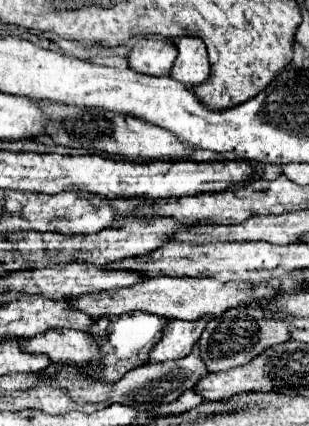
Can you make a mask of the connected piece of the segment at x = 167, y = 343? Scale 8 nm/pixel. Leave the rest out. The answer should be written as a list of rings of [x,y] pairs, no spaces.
[[[204,317],[198,321],[172,319],[166,325],[164,337],[160,339],[160,343],[150,351],[150,357],[146,363],[164,363],[164,361],[186,357],[192,351],[192,345],[202,335],[208,321],[210,319],[204,319]]]

